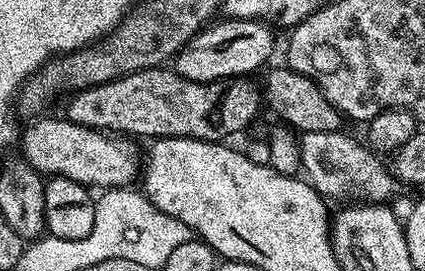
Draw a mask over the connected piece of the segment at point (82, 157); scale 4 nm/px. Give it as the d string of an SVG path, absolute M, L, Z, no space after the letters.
M61 116L40 117L21 134L22 157L34 170L44 176L68 178L91 188L127 188L140 177L141 154L136 143L127 136L108 136L79 124L68 122Z

